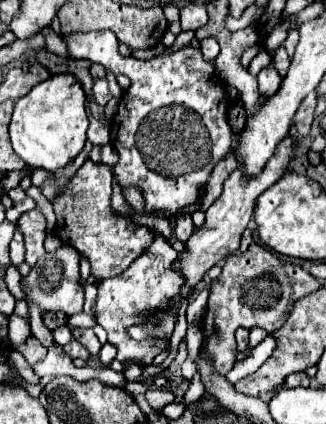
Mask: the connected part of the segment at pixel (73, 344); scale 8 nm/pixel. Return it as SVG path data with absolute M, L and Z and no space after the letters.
M69 341L69 343L65 345L65 353L67 353L71 359L77 359L77 357L89 359L89 351L87 351L81 343L77 343L77 341Z

